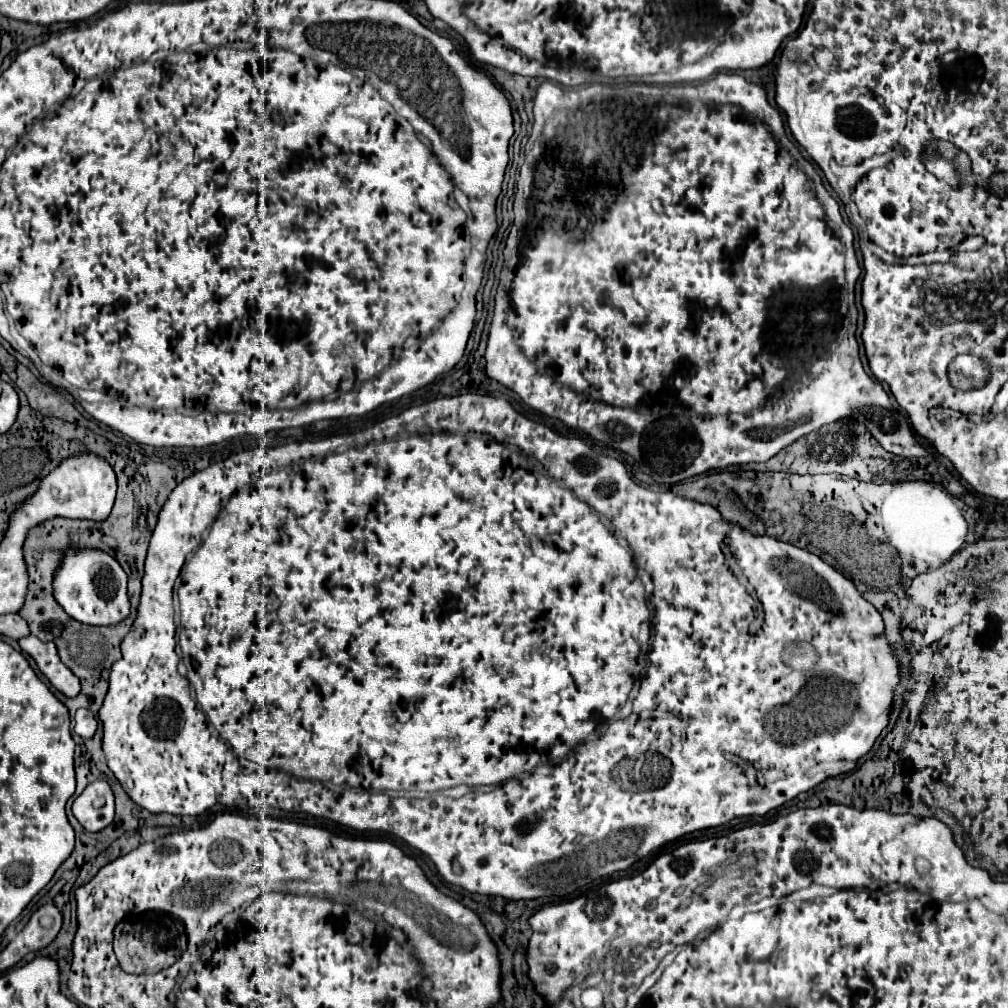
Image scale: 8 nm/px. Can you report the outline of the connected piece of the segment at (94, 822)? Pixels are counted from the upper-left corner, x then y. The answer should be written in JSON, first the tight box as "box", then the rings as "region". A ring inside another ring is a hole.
{"box":[72,781,114,831],"region":[[[106,781],[90,783],[72,803],[72,813],[86,831],[100,831],[114,819],[114,795]]]}

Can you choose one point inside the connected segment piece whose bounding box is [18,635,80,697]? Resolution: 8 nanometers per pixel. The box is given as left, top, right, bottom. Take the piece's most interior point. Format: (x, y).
(44, 653)

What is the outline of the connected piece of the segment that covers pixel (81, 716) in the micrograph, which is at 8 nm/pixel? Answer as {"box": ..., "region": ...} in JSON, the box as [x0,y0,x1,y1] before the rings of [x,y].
{"box":[74,709,98,739],"region":[[[78,709],[74,719],[76,719],[74,731],[76,731],[80,737],[88,739],[88,737],[92,737],[92,735],[96,733],[96,729],[98,729],[98,721],[94,719],[94,715],[92,715],[88,709]]]}

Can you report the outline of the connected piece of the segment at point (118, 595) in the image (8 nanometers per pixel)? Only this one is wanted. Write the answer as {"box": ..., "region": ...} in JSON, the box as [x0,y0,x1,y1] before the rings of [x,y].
{"box":[52,549,130,625],"region":[[[64,549],[64,559],[54,569],[52,591],[56,603],[72,619],[86,625],[114,625],[130,613],[126,595],[126,573],[122,571],[120,563],[102,549]]]}

